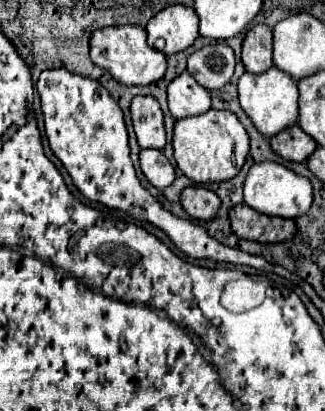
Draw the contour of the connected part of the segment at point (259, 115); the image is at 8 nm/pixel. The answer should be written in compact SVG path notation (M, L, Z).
M275 65L259 75L245 71L239 77L237 89L239 89L239 103L241 103L243 111L265 137L273 137L279 131L297 123L297 115L299 115L297 81L293 77L289 77L287 73L281 73L281 69L277 69Z

